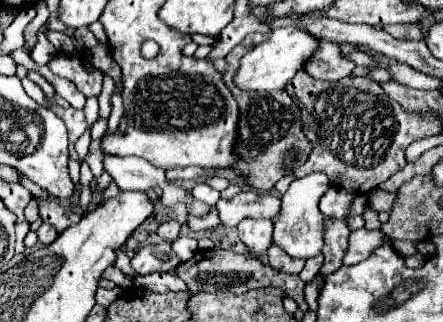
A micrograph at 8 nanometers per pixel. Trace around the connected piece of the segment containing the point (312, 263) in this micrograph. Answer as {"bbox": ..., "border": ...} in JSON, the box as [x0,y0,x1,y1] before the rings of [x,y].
{"bbox":[298,254,324,284],"border":[[[320,254],[320,256],[316,256],[316,258],[308,258],[308,260],[306,260],[304,270],[298,274],[298,276],[300,276],[300,280],[308,284],[308,282],[310,282],[318,272],[320,272],[322,262],[324,262],[324,256],[322,256],[322,254]]]}

